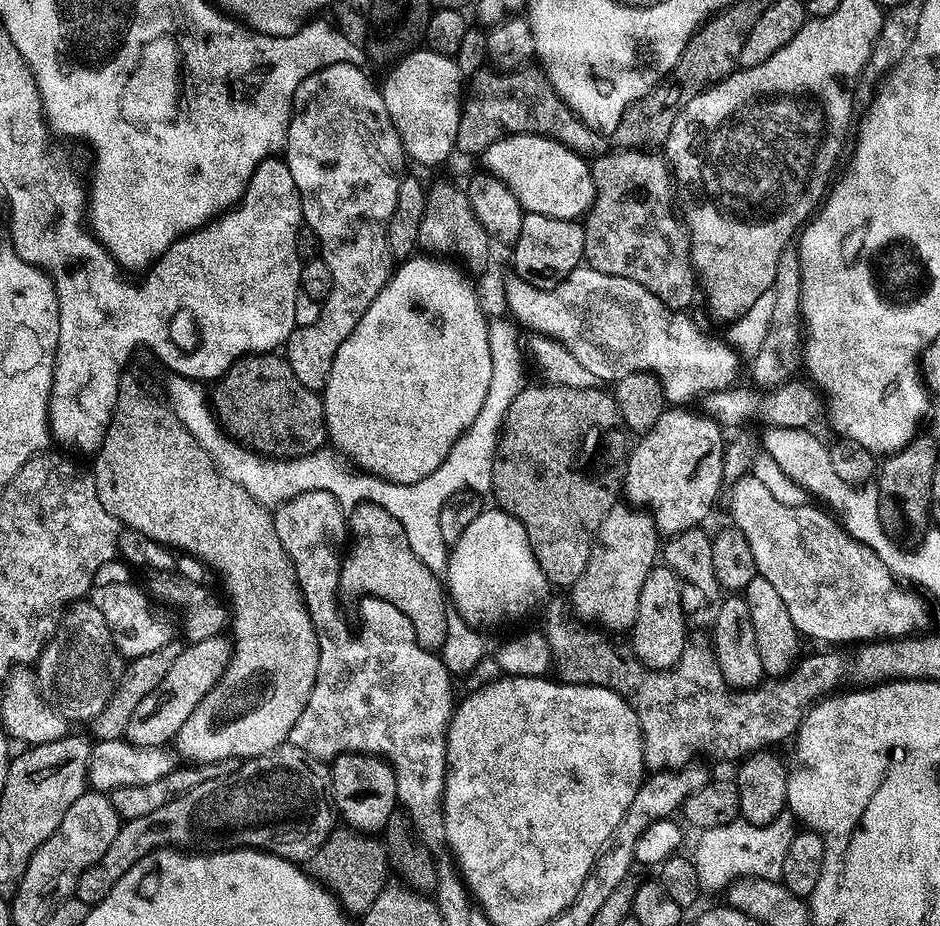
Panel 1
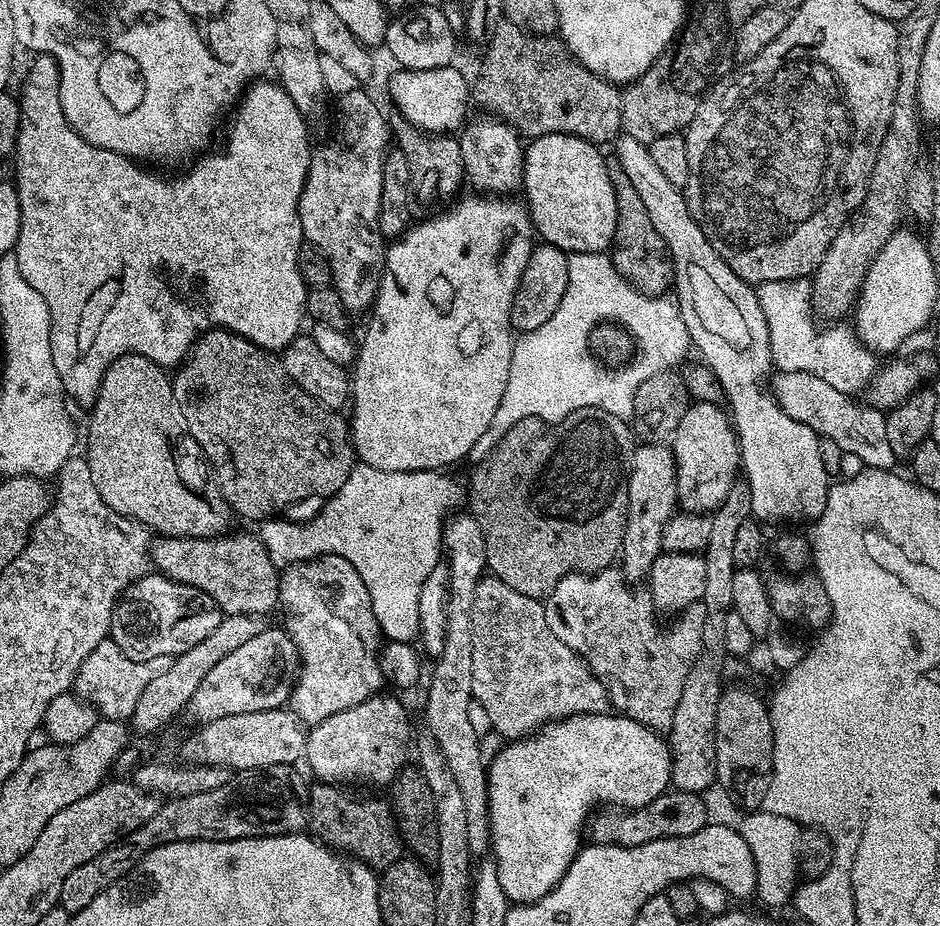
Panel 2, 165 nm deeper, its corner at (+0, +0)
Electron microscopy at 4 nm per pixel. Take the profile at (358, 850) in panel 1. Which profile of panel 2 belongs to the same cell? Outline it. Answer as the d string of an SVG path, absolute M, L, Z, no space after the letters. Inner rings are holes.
M316 782L308 790L308 822L311 835L337 852L360 860L373 870L394 866L405 855L406 845L396 825L396 815L387 799L351 796L351 791L335 784Z

